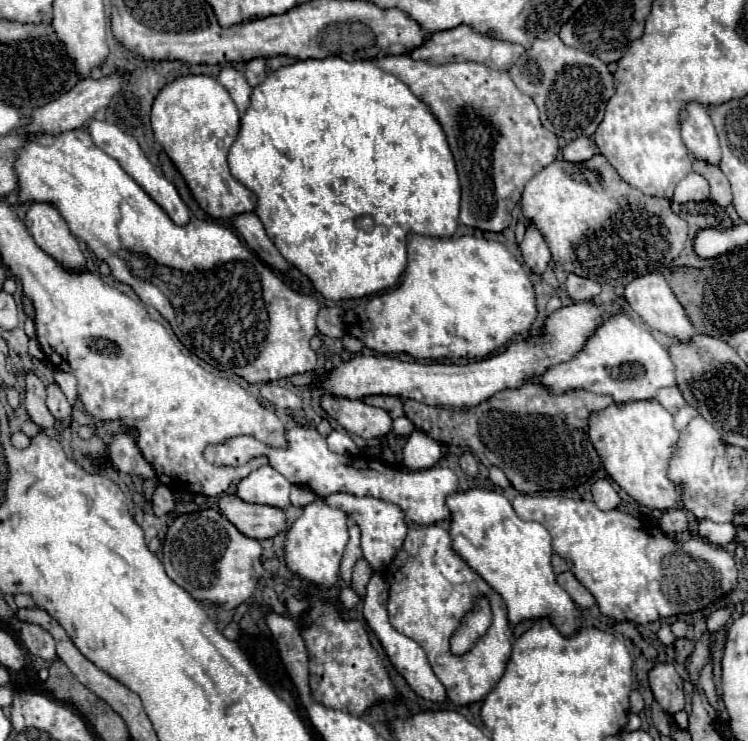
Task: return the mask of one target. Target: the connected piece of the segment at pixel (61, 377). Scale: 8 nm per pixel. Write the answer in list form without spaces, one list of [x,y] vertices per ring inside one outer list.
[[[54,370],[54,380],[62,388],[62,392],[70,400],[70,404],[74,404],[76,402],[76,396],[78,396],[78,386],[76,386],[74,376],[68,374],[68,372],[62,372],[62,370]]]

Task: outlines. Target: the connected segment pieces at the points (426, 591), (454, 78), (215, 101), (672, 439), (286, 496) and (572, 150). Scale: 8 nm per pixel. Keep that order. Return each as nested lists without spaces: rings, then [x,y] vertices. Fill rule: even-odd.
[[[438,524],[432,526],[410,526],[404,548],[392,560],[392,564],[382,572],[384,580],[390,586],[388,598],[388,616],[390,624],[416,640],[438,676],[446,686],[448,698],[456,706],[482,700],[502,678],[506,662],[512,648],[512,632],[508,626],[506,604],[500,594],[496,594],[454,550],[448,530]],[[484,596],[492,608],[492,626],[484,634],[484,640],[478,640],[464,656],[450,652],[450,638],[458,630],[462,616],[474,610],[476,598]]]
[[[386,56],[380,64],[382,70],[398,76],[420,100],[424,100],[432,114],[442,124],[460,176],[462,208],[460,222],[484,232],[504,232],[510,226],[512,210],[518,204],[528,180],[542,168],[556,160],[558,138],[548,132],[540,118],[538,108],[530,96],[524,96],[512,82],[506,70],[494,70],[480,62],[452,62],[444,66],[430,66],[410,56]]]
[[[182,76],[168,84],[154,100],[152,130],[178,172],[184,176],[194,200],[212,216],[230,220],[254,212],[256,196],[240,184],[228,168],[228,148],[238,136],[240,114],[232,96],[212,76]]]
[[[656,400],[608,406],[606,410],[590,416],[590,440],[602,458],[604,470],[624,492],[648,510],[664,512],[680,502],[682,492],[668,478],[668,464],[678,438],[680,432],[674,428],[672,414]]]
[[[260,466],[242,478],[236,486],[236,496],[248,504],[268,504],[286,510],[290,506],[292,484],[272,466]]]
[[[580,136],[578,140],[572,140],[564,152],[562,152],[562,158],[566,162],[584,162],[584,160],[590,160],[594,154],[598,154],[598,148],[592,146],[590,138],[586,136]]]

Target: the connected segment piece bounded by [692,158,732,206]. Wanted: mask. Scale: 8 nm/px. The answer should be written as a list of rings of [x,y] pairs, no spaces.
[[[694,158],[692,162],[692,170],[702,174],[704,178],[708,178],[710,184],[710,198],[714,202],[718,202],[720,206],[728,206],[732,202],[732,192],[730,192],[730,182],[726,180],[726,176],[722,174],[722,170],[714,164],[706,164],[704,160]]]

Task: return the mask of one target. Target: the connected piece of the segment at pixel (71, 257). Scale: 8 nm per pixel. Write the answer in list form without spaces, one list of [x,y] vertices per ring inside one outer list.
[[[32,204],[26,214],[26,228],[34,242],[70,272],[86,270],[86,258],[78,240],[68,230],[64,218],[52,204]]]

